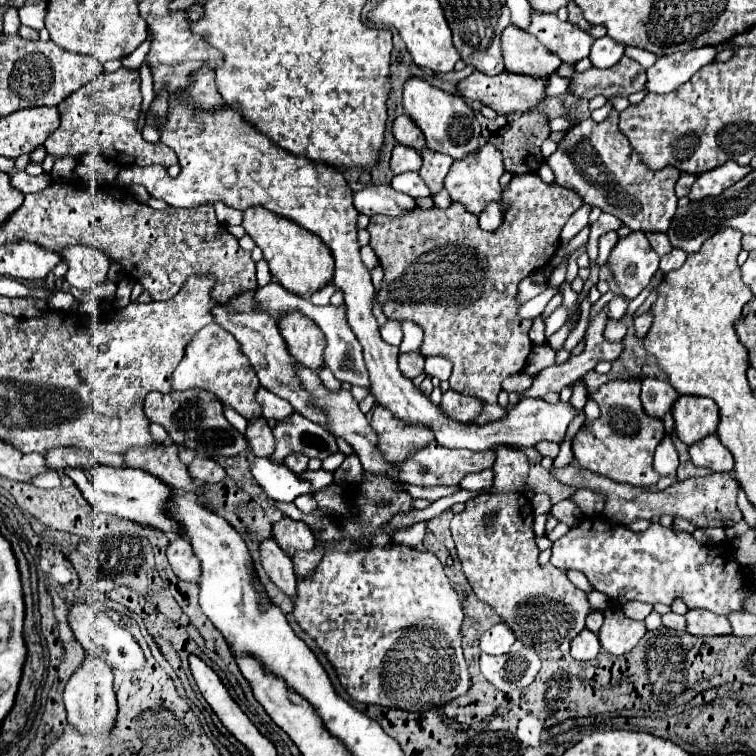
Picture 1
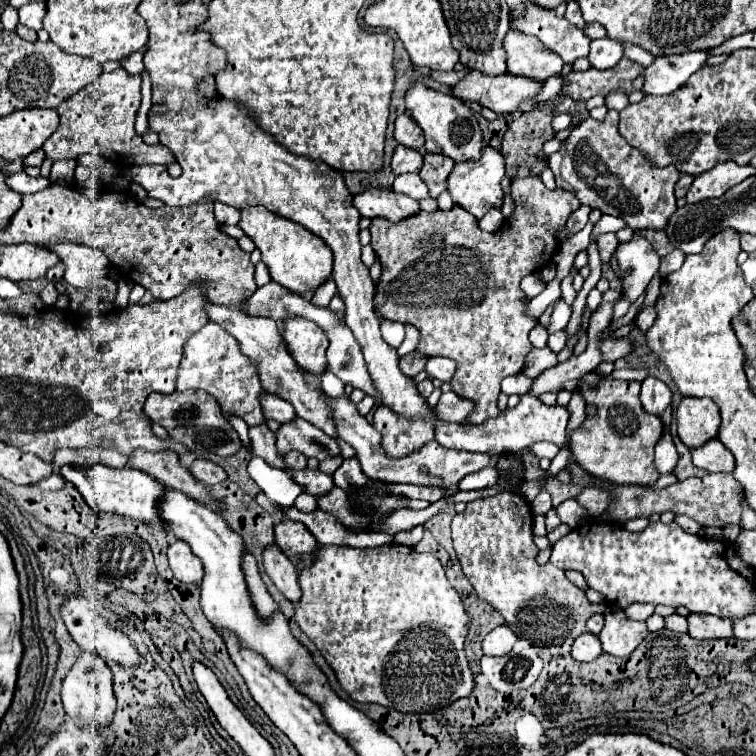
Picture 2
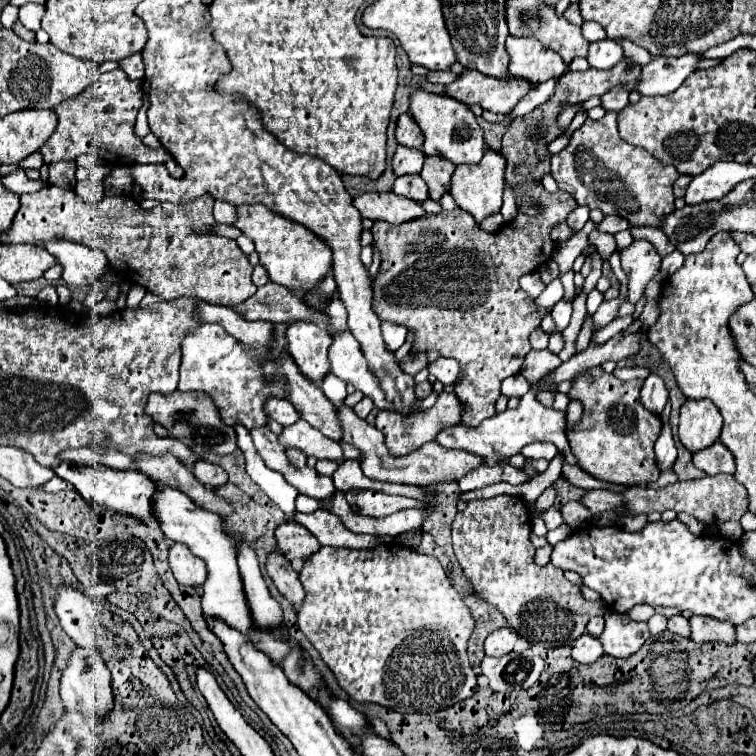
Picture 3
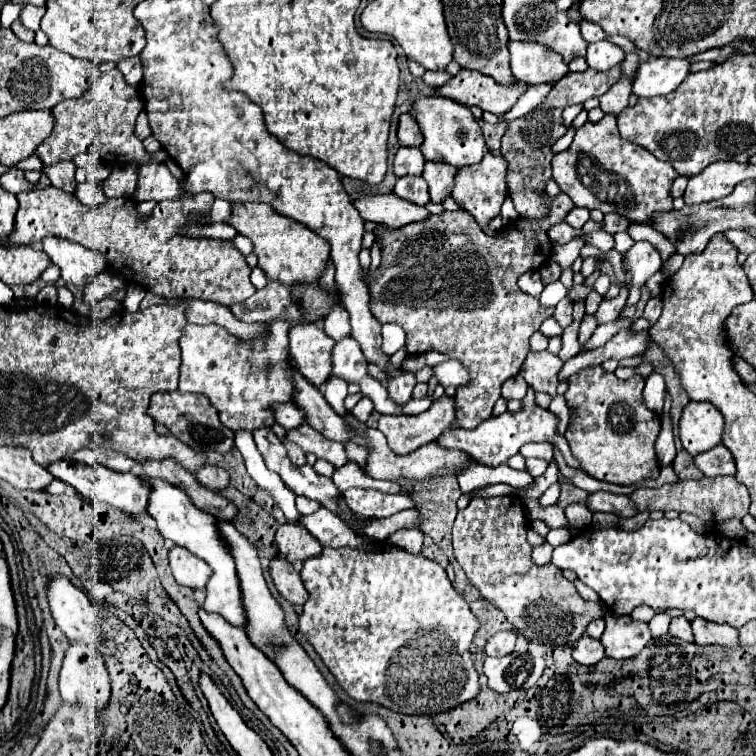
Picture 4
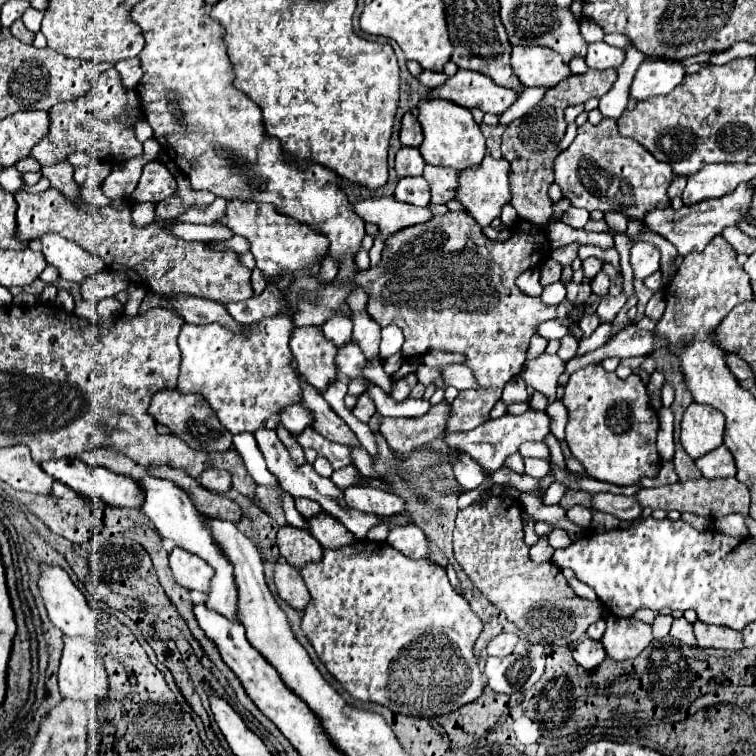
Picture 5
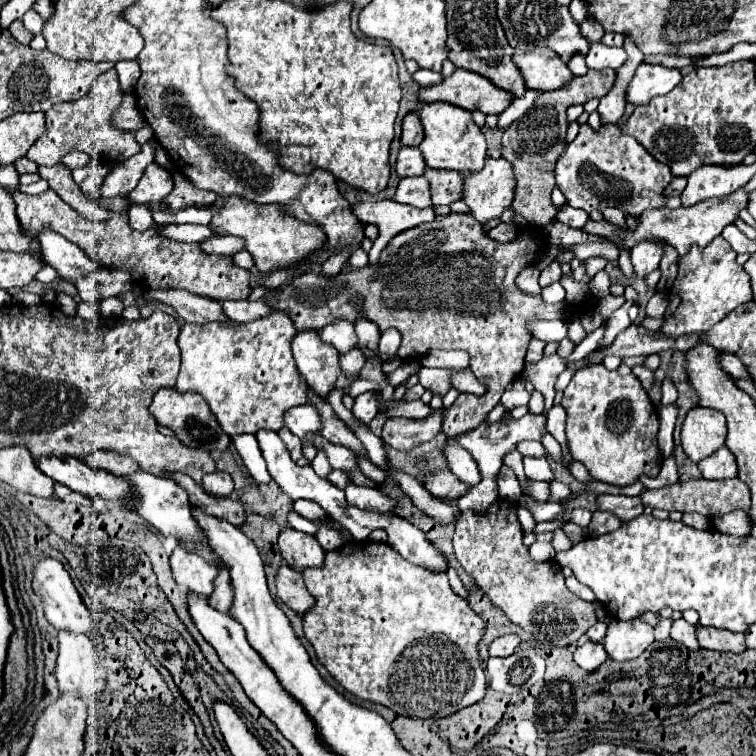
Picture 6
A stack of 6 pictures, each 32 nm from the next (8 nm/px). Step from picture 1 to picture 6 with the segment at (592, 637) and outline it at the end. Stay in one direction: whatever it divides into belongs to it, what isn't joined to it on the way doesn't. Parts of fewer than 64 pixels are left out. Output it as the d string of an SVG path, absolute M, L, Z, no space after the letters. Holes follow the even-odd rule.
M586 640L580 646L576 646L576 650L574 650L574 662L588 672L596 670L606 658L608 658L608 654L600 642Z

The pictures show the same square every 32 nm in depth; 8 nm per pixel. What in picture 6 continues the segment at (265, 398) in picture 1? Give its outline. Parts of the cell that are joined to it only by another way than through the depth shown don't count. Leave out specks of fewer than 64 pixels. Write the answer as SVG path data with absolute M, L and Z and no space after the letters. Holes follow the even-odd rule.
M304 404L304 406L294 406L288 412L284 412L284 426L298 438L304 438L308 432L320 430L320 420L316 416L316 410Z

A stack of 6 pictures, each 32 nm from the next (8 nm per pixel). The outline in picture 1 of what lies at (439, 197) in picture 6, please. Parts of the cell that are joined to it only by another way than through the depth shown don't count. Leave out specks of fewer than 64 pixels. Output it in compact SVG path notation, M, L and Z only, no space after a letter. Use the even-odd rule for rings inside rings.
M430 148L422 150L422 168L420 168L420 176L422 180L428 184L430 192L436 194L442 190L442 182L452 166L452 158L444 156L440 152L432 152Z

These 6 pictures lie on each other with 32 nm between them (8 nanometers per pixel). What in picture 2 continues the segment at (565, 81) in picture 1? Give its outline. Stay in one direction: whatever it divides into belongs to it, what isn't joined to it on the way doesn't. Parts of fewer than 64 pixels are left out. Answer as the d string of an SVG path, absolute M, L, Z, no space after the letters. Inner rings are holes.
M552 76L552 78L548 78L548 80L544 82L544 86L542 86L542 90L540 90L540 98L536 98L534 102L540 104L540 102L544 102L544 100L550 100L550 98L558 96L558 94L562 92L562 88L564 88L562 78L560 78L560 76Z

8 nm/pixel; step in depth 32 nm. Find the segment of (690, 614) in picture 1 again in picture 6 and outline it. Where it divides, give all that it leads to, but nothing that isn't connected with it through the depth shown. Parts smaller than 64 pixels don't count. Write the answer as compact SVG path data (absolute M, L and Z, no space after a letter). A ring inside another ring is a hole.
M696 626L696 636L700 648L708 650L720 650L720 652L742 652L746 648L744 644L744 634L722 630L722 628L712 628L712 626Z

